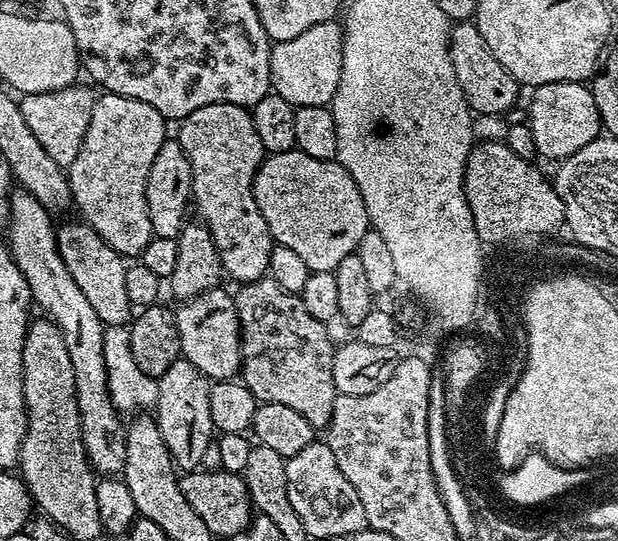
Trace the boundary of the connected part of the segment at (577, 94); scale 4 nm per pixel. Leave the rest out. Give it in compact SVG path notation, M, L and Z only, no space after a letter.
M584 83L538 84L532 92L527 125L534 136L538 157L563 161L602 135L601 115L592 91Z

